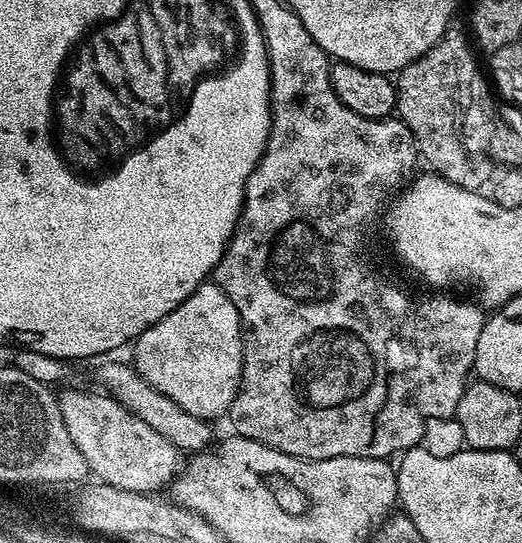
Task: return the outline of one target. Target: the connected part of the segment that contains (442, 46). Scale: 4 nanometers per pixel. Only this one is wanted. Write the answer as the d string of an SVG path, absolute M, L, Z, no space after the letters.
M451 28L450 38L442 38L431 50L424 52L424 56L399 71L396 112L400 121L410 129L419 155L433 173L465 190L481 191L490 179L478 170L478 163L472 163L466 154L462 154L458 126L454 126L454 102L450 102L450 86L454 86L454 78L462 78L462 74L470 70L470 57L475 51L466 54L466 48L471 44L471 39L462 35L460 29Z

